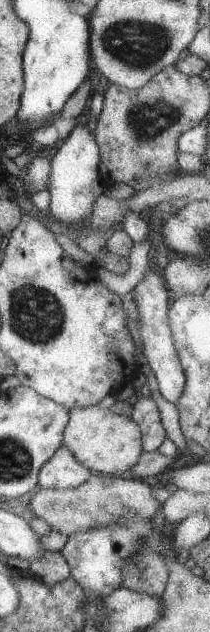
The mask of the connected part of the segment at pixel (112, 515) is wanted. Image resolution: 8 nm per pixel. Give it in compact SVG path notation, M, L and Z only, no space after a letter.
M92 472L85 482L74 489L40 488L29 500L28 507L51 531L67 536L108 525L125 513L151 520L161 506L151 495L152 491L149 485L130 475L114 477Z

